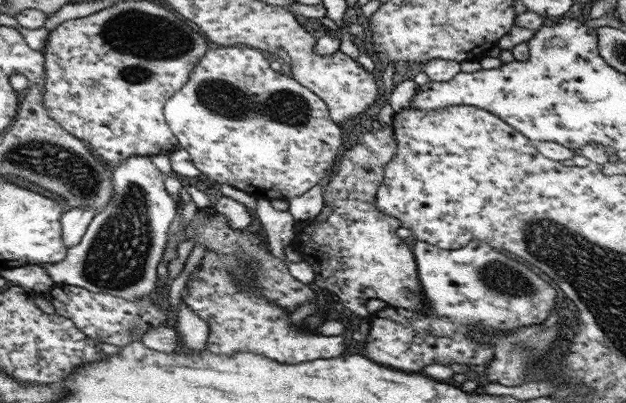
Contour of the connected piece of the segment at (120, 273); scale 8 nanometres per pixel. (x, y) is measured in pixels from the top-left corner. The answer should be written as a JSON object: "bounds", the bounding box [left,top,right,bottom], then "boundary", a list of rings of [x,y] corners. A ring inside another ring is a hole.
{"bounds":[41,155,178,301],"boundary":[[[134,155],[122,163],[111,166],[112,199],[101,211],[94,214],[84,235],[70,248],[61,262],[44,264],[41,268],[52,278],[54,285],[68,284],[86,288],[88,292],[104,293],[136,301],[140,296],[152,295],[156,290],[156,267],[161,261],[166,246],[167,229],[178,212],[174,198],[166,192],[163,184],[165,175],[160,173],[148,155]]]}

